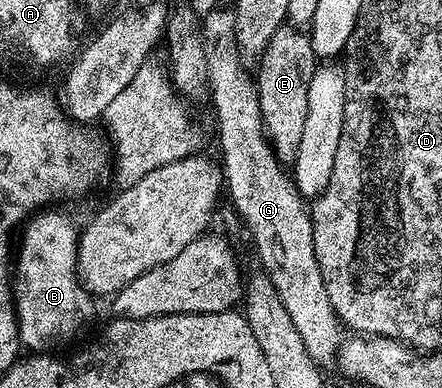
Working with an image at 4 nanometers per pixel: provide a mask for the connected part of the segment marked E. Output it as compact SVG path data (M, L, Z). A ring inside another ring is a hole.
M284 25L273 33L273 41L258 60L259 108L263 118L263 132L271 142L280 164L294 164L301 132L305 130L305 109L309 101L309 81L317 66L311 40L300 28Z

